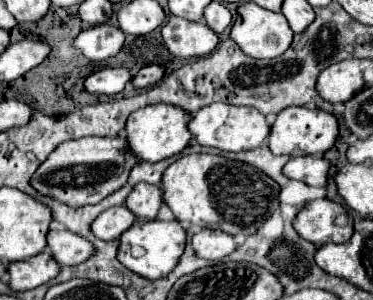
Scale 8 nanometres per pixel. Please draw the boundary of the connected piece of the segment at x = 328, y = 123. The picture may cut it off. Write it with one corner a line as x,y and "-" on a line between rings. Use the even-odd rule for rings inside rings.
290,106
282,110
272,126
268,148
274,154
286,154
286,156
306,156
306,154
324,154
328,152
336,138
338,138
338,120
334,114
324,112
320,108
306,108
306,106

